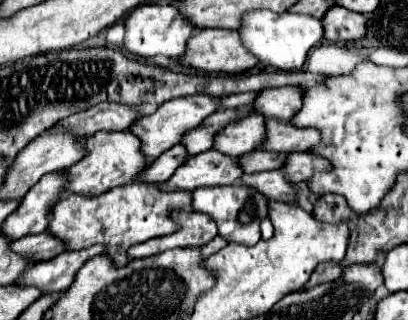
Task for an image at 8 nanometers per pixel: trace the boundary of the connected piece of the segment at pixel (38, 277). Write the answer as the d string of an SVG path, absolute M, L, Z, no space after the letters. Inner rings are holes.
M94 244L84 250L62 252L52 260L36 262L24 272L18 286L38 286L44 294L66 290L74 282L74 276L80 270L80 266L84 266L88 258L94 258L104 252L106 252L106 246Z

